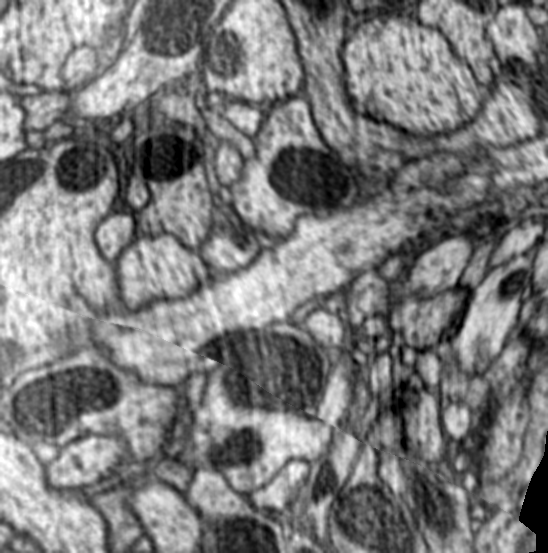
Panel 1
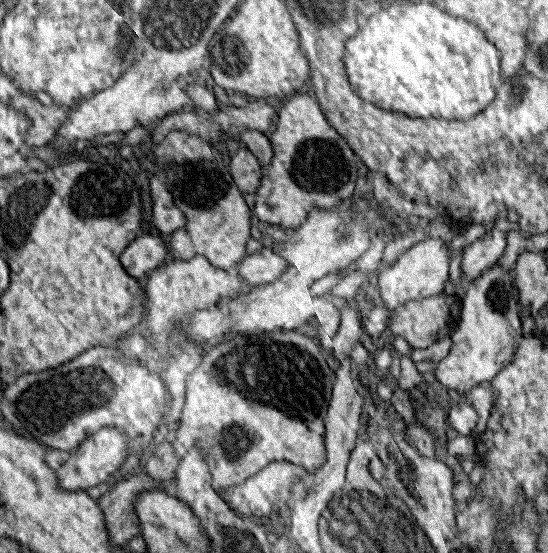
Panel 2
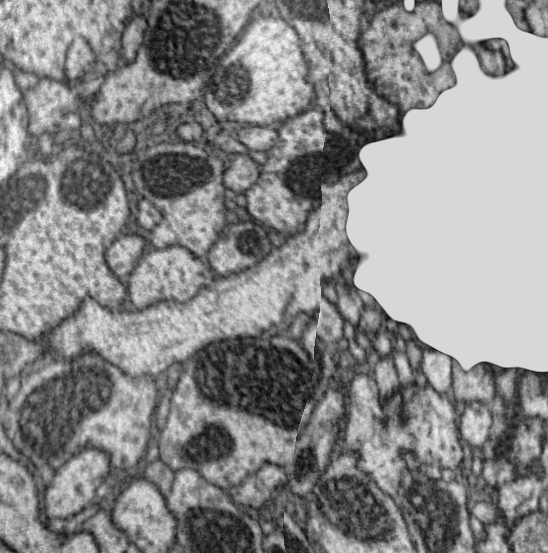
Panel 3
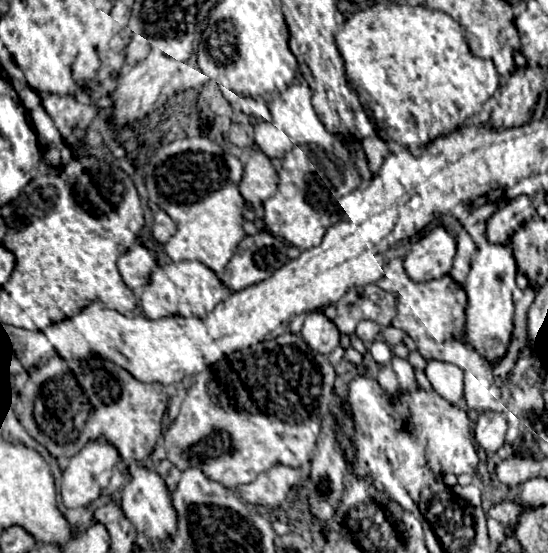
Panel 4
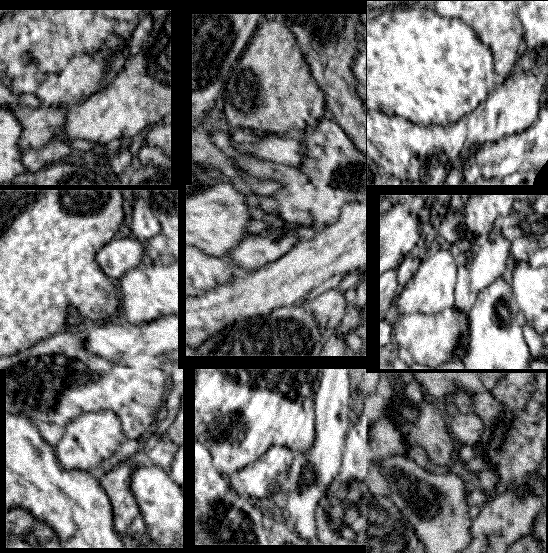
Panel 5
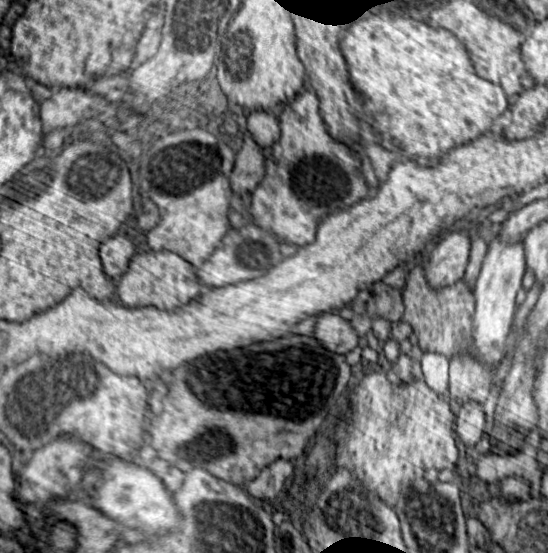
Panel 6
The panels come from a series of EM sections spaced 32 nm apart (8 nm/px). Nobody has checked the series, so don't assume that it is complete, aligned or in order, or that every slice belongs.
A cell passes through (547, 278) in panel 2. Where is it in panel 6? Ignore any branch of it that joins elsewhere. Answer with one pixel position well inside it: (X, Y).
(546, 243)

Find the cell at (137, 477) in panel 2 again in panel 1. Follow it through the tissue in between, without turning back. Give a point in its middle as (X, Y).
(126, 529)

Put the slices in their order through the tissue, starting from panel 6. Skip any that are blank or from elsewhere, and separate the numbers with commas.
6, 4, 3, 1, 5, 2

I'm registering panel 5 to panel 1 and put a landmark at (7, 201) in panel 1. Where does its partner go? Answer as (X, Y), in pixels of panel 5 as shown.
(7, 223)

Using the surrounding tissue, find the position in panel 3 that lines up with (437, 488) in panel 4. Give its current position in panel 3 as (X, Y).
(420, 481)

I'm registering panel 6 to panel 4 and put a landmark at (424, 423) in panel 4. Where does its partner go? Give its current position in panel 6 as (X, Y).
(414, 416)

